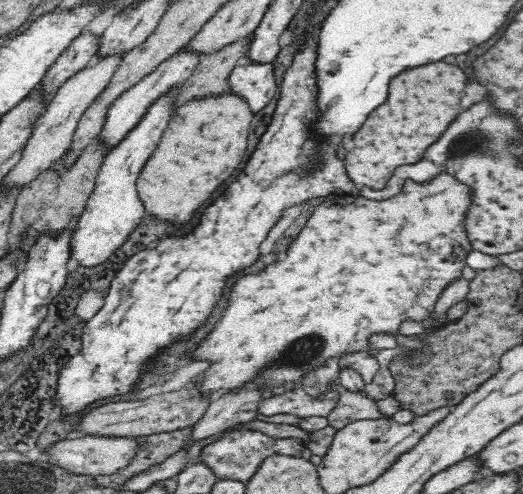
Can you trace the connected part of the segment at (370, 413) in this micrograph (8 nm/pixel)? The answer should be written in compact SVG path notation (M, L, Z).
M347 391L340 394L332 412L328 414L329 425L336 430L344 428L348 424L359 420L377 419L382 417L378 413L376 403L366 399L364 393L348 393Z

